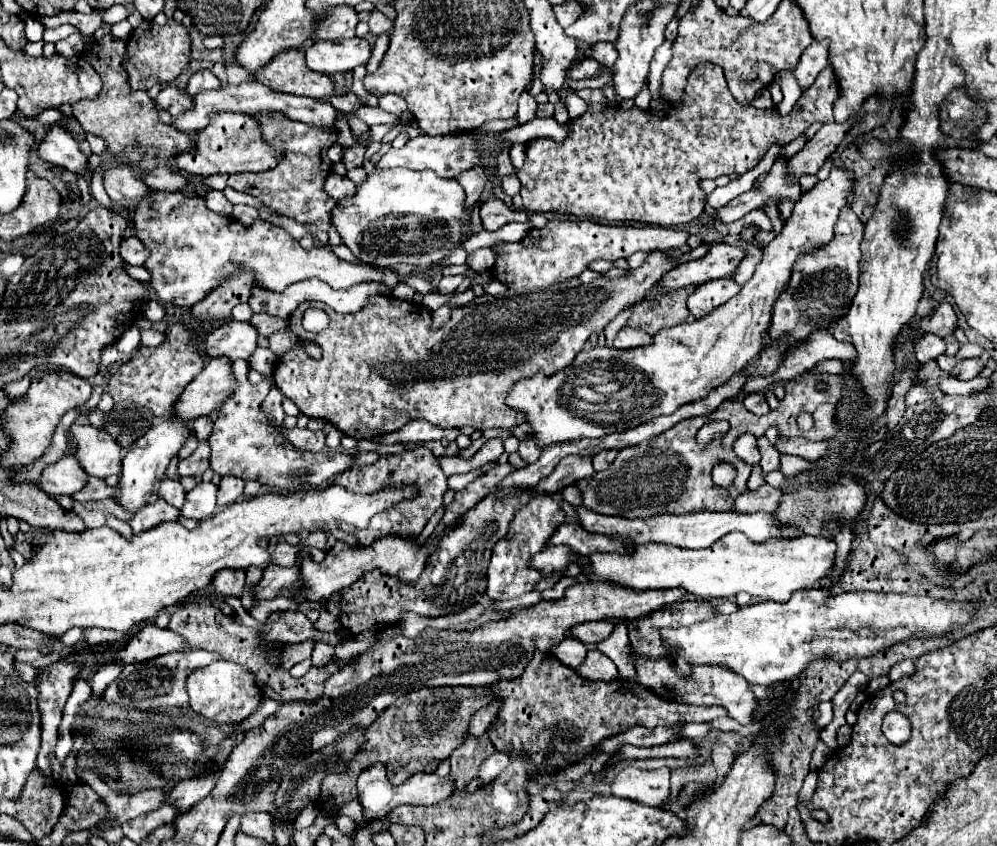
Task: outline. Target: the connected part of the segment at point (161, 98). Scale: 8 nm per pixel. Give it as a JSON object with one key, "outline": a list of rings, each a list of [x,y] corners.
{"outline":[[[167,85],[165,89],[161,89],[161,93],[157,95],[155,103],[169,111],[169,115],[179,115],[181,111],[187,111],[189,109],[189,103],[193,103],[193,99],[179,87],[175,85]]]}

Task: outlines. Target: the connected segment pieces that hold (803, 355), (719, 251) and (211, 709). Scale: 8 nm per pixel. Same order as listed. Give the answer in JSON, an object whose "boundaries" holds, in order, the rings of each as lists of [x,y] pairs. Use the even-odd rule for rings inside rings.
{"boundaries":[[[[815,331],[807,337],[805,343],[797,345],[797,351],[793,351],[793,355],[785,355],[785,363],[781,363],[781,367],[773,375],[767,375],[767,377],[749,375],[745,381],[745,387],[743,387],[743,395],[755,393],[755,391],[765,391],[769,385],[779,383],[779,381],[789,381],[789,379],[809,371],[823,359],[849,361],[849,359],[853,359],[853,355],[855,355],[855,349],[849,343],[843,343],[843,341],[839,343],[827,331]]],[[[723,241],[713,243],[713,247],[701,259],[667,271],[667,275],[663,275],[659,281],[659,291],[665,293],[689,285],[703,285],[711,279],[729,277],[743,257],[745,251],[741,247],[733,247]]],[[[215,661],[199,671],[193,671],[187,679],[187,691],[191,709],[215,723],[241,723],[243,719],[253,715],[253,709],[257,709],[257,703],[263,697],[261,685],[255,681],[255,675],[231,661]]]]}

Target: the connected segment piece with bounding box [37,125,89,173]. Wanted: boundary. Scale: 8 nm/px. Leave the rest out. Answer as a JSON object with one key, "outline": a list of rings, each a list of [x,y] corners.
{"outline":[[[59,125],[47,129],[43,141],[37,147],[37,153],[47,163],[61,165],[75,173],[89,173],[87,157],[81,153],[79,143],[69,133],[65,133]]]}

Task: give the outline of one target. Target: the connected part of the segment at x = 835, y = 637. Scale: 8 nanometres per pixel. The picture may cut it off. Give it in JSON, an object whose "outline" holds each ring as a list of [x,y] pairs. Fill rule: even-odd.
{"outline":[[[823,589],[795,591],[787,603],[761,601],[755,605],[741,607],[731,615],[715,615],[713,619],[693,623],[689,627],[679,629],[663,629],[663,641],[669,647],[669,655],[681,677],[691,675],[691,667],[695,665],[719,665],[729,671],[735,671],[749,683],[757,685],[773,685],[783,679],[797,679],[813,661],[823,655],[833,657],[837,661],[845,661],[851,657],[869,657],[879,651],[889,649],[893,643],[913,637],[919,631],[943,633],[955,629],[973,615],[975,605],[961,605],[949,601],[935,601],[929,597],[913,597],[913,595],[895,595],[895,593],[871,593],[871,591],[855,591],[855,593],[839,593],[831,595]]]}

